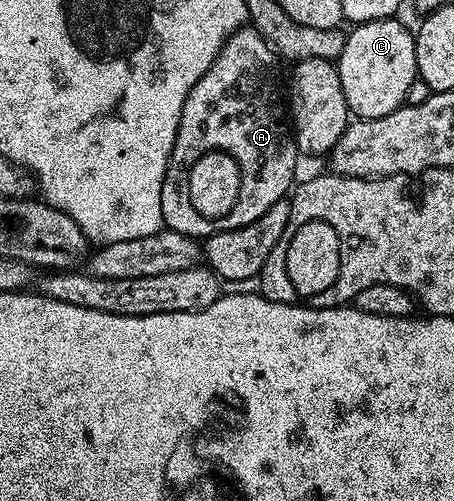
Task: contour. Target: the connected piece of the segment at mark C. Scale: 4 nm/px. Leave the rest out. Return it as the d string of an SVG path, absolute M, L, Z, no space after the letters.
M398 17L360 22L350 31L345 48L337 60L341 92L345 92L348 111L356 119L380 118L399 109L407 101L409 84L417 76L415 35L399 23Z

